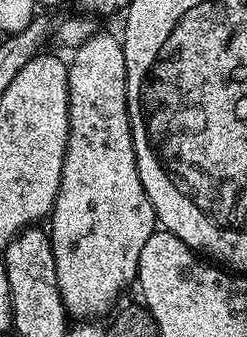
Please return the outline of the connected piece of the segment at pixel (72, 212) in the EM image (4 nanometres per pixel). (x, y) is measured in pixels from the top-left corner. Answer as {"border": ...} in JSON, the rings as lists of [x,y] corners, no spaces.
{"border":[[[95,33],[72,55],[73,63],[71,59],[68,64],[69,139],[65,145],[61,184],[51,212],[53,231],[48,232],[48,237],[53,244],[57,284],[66,312],[72,318],[74,315],[77,321],[97,321],[93,319],[100,315],[108,316],[118,306],[117,298],[121,290],[136,280],[143,245],[147,245],[147,237],[158,230],[159,224],[137,168],[137,154],[129,124],[127,69],[122,40],[118,36],[116,39],[113,35]]]}

